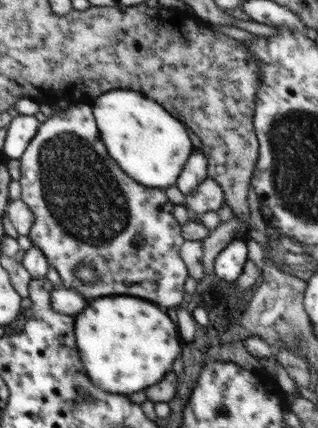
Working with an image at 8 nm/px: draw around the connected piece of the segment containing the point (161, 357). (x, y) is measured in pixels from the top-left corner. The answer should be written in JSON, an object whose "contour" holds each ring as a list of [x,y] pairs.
{"contour":[[[98,297],[89,303],[83,313],[74,316],[74,334],[86,377],[93,386],[106,393],[129,395],[163,379],[173,359],[183,351],[175,323],[155,303],[139,297]]]}

